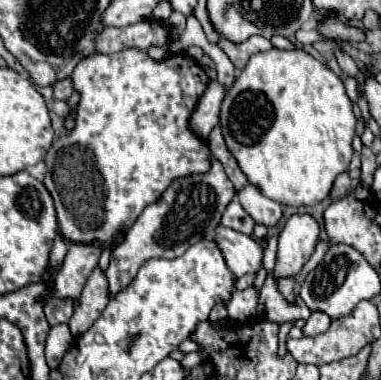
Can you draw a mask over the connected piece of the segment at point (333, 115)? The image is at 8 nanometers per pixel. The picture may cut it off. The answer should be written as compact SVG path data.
M270 49L252 55L224 97L220 127L228 151L238 161L246 179L258 187L264 197L290 207L306 207L324 201L330 195L334 179L348 169L354 153L352 139L356 135L356 117L344 83L332 69L302 49Z

